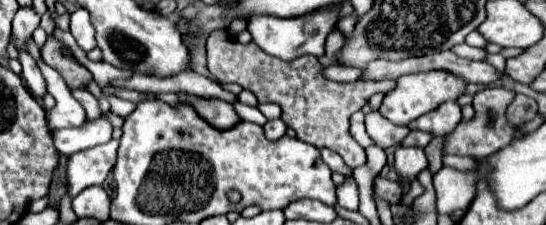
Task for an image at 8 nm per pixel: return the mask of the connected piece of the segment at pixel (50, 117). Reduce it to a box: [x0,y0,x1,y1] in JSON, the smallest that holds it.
[27,38,86,130]

